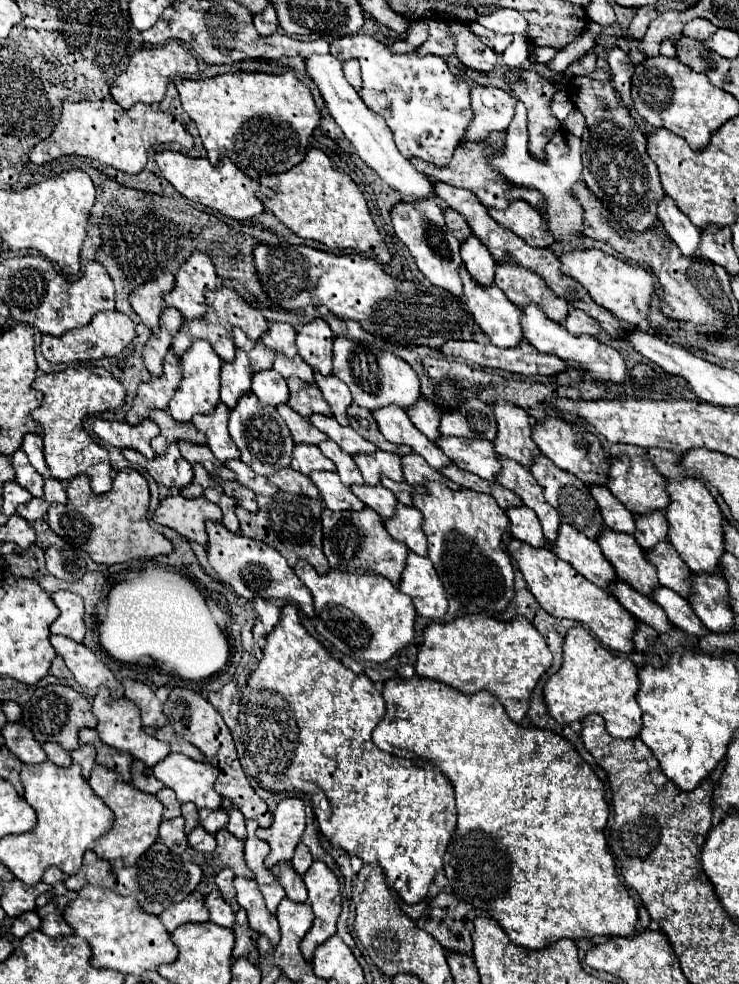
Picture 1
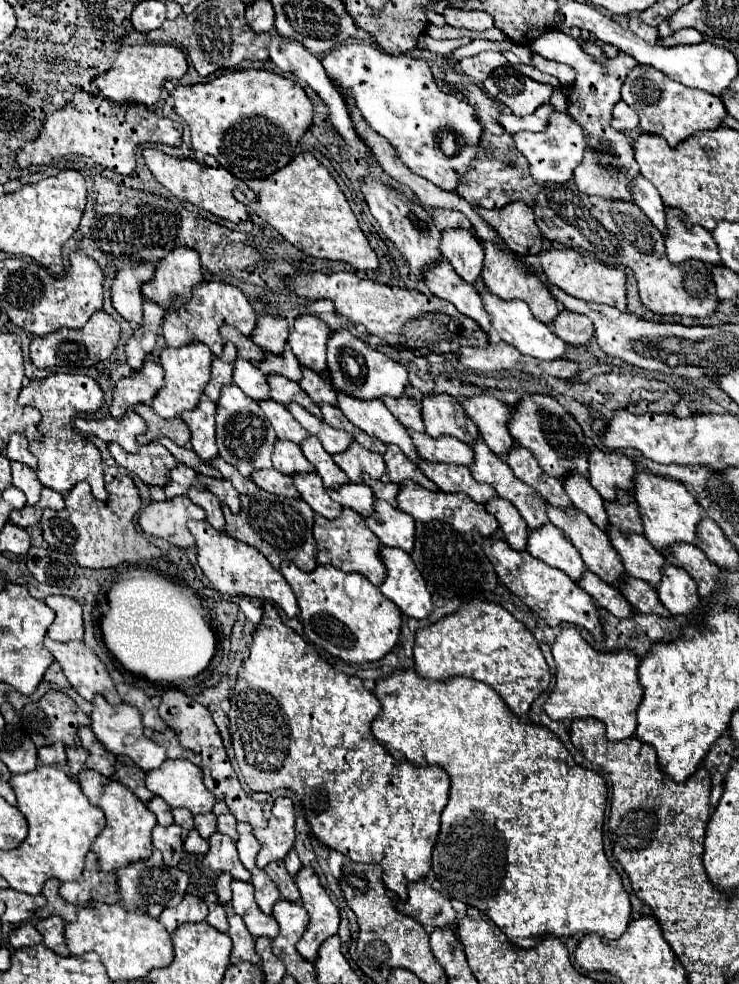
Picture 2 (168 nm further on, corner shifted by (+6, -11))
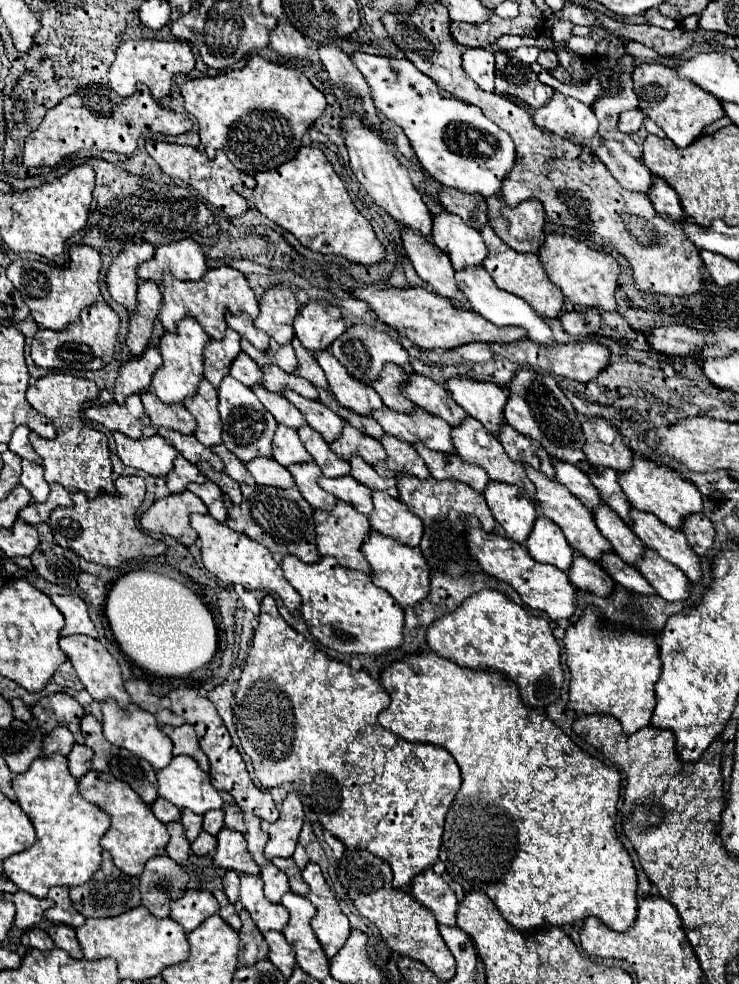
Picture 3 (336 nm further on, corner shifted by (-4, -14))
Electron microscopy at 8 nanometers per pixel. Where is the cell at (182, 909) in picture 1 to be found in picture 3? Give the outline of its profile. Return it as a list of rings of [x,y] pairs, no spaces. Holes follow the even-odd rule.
[[[186,890],[182,898],[174,900],[170,910],[170,916],[180,922],[186,932],[192,932],[214,914],[218,914],[218,902],[208,890]]]

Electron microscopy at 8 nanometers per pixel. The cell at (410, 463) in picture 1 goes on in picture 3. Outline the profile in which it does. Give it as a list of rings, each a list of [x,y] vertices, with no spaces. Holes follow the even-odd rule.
[[[384,434],[380,442],[388,454],[388,458],[382,464],[374,464],[374,468],[382,476],[396,476],[398,470],[404,470],[422,480],[430,478],[426,464],[422,462],[422,458],[416,454],[416,450],[410,444],[406,444],[404,440],[398,440],[396,436],[390,436],[390,434]]]

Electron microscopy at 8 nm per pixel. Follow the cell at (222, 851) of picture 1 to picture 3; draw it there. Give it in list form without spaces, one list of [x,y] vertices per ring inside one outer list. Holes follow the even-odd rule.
[[[222,828],[216,836],[218,848],[214,854],[214,864],[224,870],[234,870],[238,874],[258,874],[258,864],[246,848],[246,840],[240,832]]]

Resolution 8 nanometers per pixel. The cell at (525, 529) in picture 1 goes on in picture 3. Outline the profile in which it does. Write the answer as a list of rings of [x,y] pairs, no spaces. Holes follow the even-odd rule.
[[[490,480],[484,490],[484,500],[506,536],[520,544],[526,542],[536,520],[536,508],[530,496],[518,486]]]

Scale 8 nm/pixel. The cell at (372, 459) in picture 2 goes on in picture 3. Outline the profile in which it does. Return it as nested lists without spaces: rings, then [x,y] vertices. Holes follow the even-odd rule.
[[[344,420],[342,436],[338,440],[334,440],[334,444],[330,444],[330,448],[346,460],[350,460],[352,456],[362,456],[368,464],[386,460],[386,452],[382,448],[382,444],[378,440],[374,440],[372,436],[358,432],[354,426],[346,424],[346,420]]]

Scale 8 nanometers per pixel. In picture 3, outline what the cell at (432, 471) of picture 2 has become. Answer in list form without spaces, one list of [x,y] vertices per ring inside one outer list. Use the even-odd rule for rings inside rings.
[[[414,444],[418,456],[426,462],[430,474],[438,480],[458,480],[466,482],[478,492],[484,492],[488,484],[488,474],[476,464],[466,464],[460,456],[442,456],[442,452],[430,452],[430,448],[422,448],[422,444]]]

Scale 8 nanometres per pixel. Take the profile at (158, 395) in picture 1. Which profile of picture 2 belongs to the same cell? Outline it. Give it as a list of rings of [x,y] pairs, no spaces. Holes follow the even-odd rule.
[[[146,361],[142,371],[134,371],[130,377],[116,383],[110,415],[114,419],[120,419],[120,411],[134,409],[138,403],[150,403],[156,397],[156,391],[160,391],[162,387],[164,369],[154,361]]]

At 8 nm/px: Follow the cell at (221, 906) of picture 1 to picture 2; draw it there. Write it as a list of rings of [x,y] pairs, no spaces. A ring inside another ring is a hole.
[[[208,893],[204,897],[206,905],[208,905],[208,917],[206,917],[206,923],[210,923],[212,927],[216,927],[218,931],[226,931],[228,929],[228,921],[226,921],[226,913],[224,913],[224,907],[220,907],[218,903],[218,897],[214,893]]]

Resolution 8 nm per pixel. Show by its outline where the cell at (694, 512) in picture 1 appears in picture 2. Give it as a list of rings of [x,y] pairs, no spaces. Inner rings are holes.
[[[638,471],[634,481],[636,481],[634,499],[638,503],[638,509],[644,521],[644,535],[654,545],[654,549],[664,553],[676,541],[694,545],[698,541],[696,529],[698,529],[698,523],[702,521],[702,509],[696,503],[696,499],[690,495],[690,491],[680,481],[674,481],[650,471]]]

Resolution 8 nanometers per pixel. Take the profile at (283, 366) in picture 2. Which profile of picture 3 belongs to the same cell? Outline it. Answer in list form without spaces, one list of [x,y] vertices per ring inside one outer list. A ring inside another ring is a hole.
[[[246,338],[240,340],[242,352],[246,352],[258,366],[280,366],[284,372],[294,372],[298,360],[294,354],[294,348],[290,344],[278,344],[276,340],[270,340],[270,346],[266,350],[258,350],[254,348]]]

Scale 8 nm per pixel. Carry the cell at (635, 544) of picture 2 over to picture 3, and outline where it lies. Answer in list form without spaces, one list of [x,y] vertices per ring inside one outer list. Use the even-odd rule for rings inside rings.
[[[602,502],[598,508],[590,512],[594,514],[594,522],[602,532],[602,536],[612,544],[612,550],[616,550],[616,554],[624,562],[634,566],[644,550],[642,540],[638,540],[638,536],[630,530],[630,526],[606,502]]]

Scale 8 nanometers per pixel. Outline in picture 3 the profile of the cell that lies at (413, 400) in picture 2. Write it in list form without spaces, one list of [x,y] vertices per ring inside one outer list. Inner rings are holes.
[[[386,364],[380,380],[374,380],[372,388],[378,392],[378,396],[382,398],[384,406],[398,410],[398,412],[412,412],[412,402],[404,398],[404,394],[400,392],[400,384],[406,378],[406,370],[396,366],[396,364]]]

